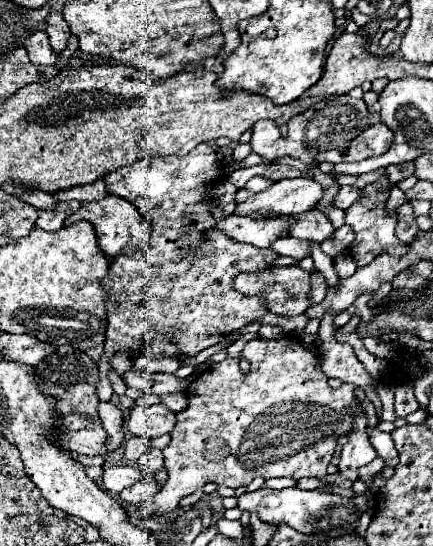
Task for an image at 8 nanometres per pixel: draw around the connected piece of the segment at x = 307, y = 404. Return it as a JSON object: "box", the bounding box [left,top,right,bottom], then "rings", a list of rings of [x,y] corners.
{"box":[140,334,356,516],"rings":[[[284,334],[276,340],[252,338],[244,346],[242,358],[250,364],[248,374],[240,372],[238,358],[226,358],[204,370],[196,382],[192,382],[192,390],[186,394],[188,408],[176,414],[176,426],[170,432],[172,440],[162,450],[168,480],[152,502],[140,506],[142,516],[166,514],[174,510],[180,498],[192,494],[208,482],[238,488],[248,486],[256,476],[294,480],[310,476],[346,490],[352,486],[352,482],[340,472],[328,474],[328,464],[332,460],[338,438],[352,434],[356,416],[352,410],[352,404],[356,402],[356,386],[342,384],[338,390],[330,388],[326,384],[326,374],[322,372],[320,362],[314,366],[314,350],[306,348],[302,338],[294,334]]]}

